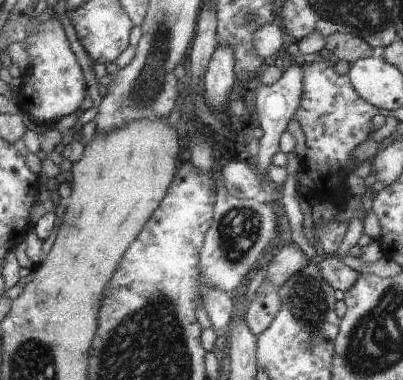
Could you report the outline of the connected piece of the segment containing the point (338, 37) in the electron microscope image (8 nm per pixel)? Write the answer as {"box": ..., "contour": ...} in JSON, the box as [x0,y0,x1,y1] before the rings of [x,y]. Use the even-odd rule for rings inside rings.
{"box":[324,33,382,64],"contour":[[[332,33],[325,38],[324,48],[338,60],[349,64],[364,57],[382,58],[382,49],[370,48],[354,34]]]}

